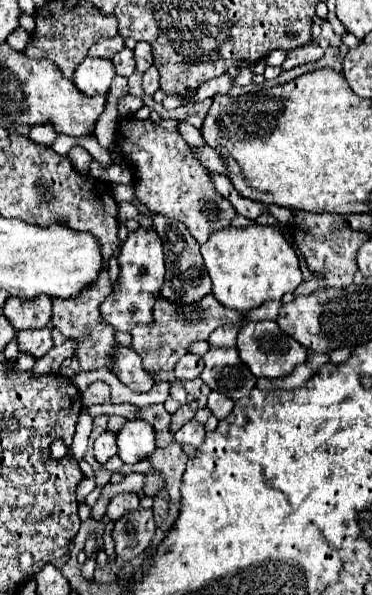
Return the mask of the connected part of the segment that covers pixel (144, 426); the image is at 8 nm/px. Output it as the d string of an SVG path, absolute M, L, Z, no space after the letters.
M130 419L118 429L116 445L124 463L138 463L156 451L156 433L146 421Z

